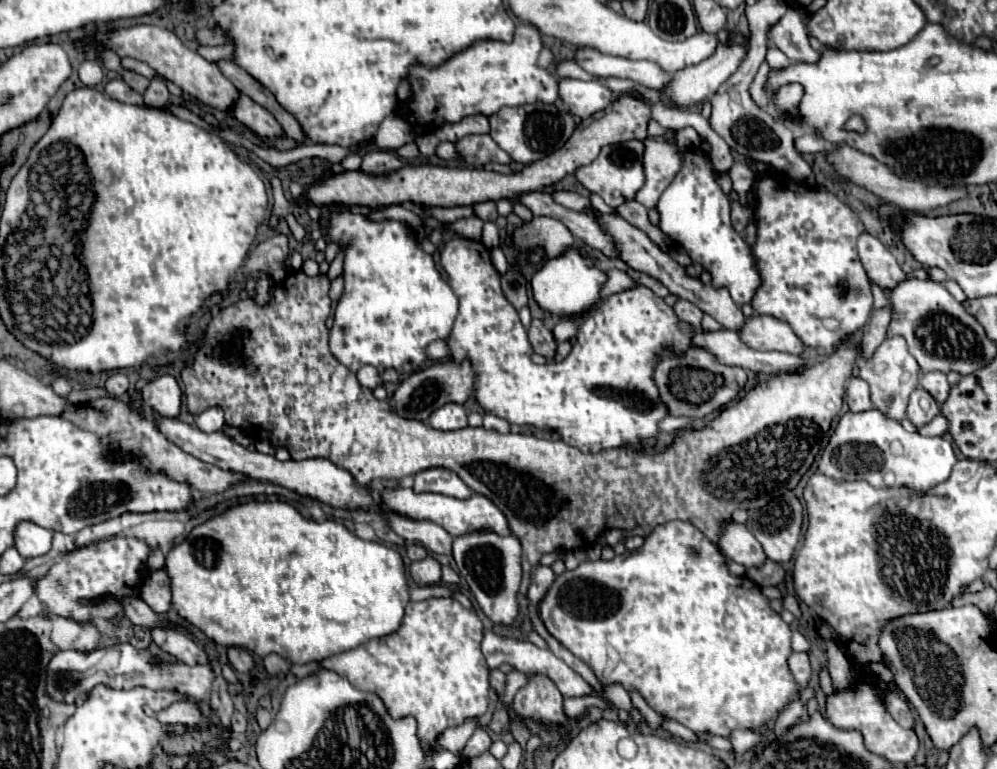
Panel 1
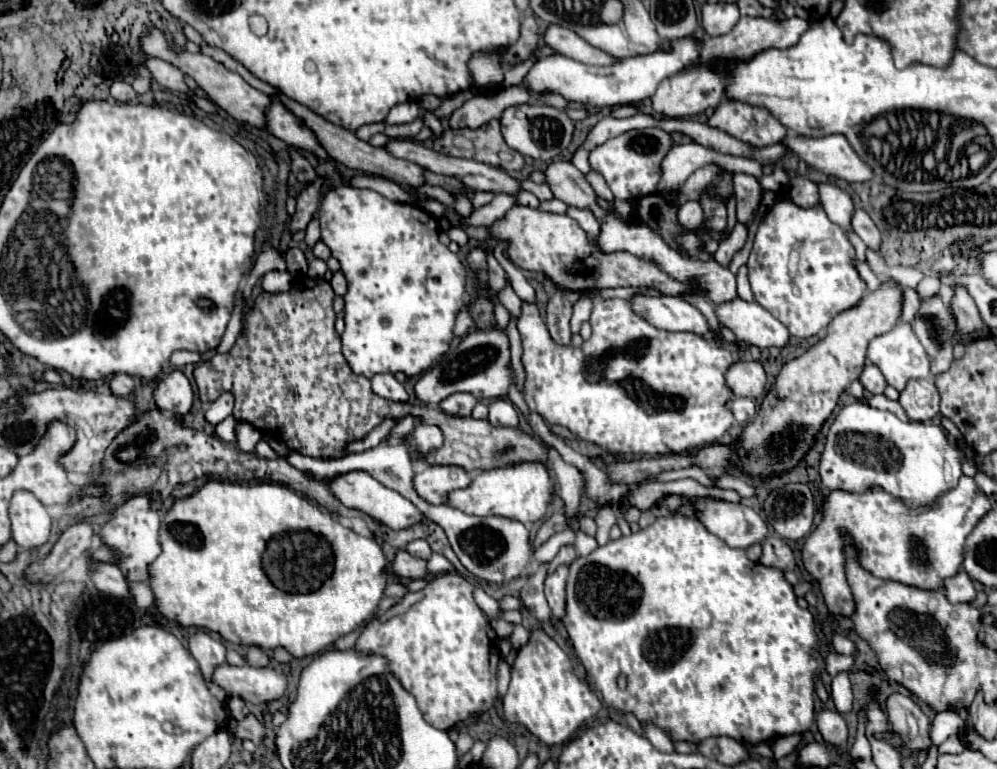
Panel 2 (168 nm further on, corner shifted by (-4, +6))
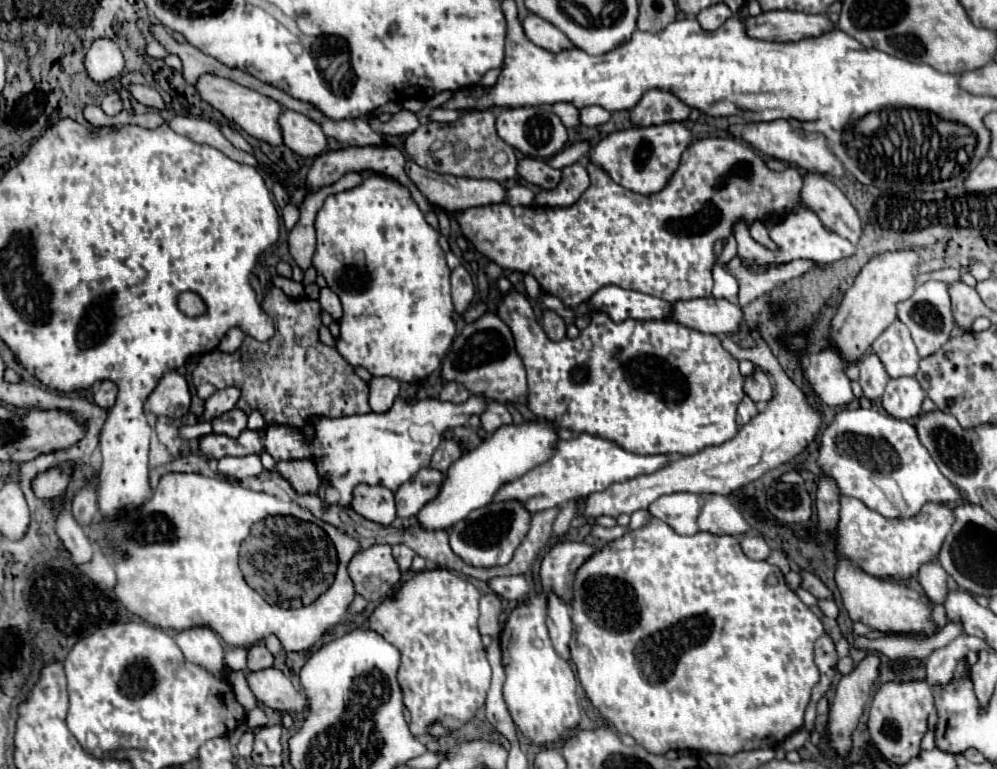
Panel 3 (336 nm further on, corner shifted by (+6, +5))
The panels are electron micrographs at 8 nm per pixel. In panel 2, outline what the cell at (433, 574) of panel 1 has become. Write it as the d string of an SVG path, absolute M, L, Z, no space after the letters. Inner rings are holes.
M400 550L398 556L392 562L392 572L396 572L402 578L426 578L428 576L428 568L424 560L418 560L416 556L410 556L406 550Z

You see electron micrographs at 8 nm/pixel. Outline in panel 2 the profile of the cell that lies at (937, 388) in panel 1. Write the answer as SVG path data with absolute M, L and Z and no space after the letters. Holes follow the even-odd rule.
M940 296L922 302L914 320L914 332L930 356L930 372L934 376L948 372L952 364L954 326L954 318L942 304Z

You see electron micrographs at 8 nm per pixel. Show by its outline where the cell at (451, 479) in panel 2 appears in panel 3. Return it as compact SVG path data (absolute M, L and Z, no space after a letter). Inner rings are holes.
M420 469L418 475L406 481L396 493L396 515L398 517L412 517L416 515L428 501L432 501L444 481L444 473L436 469Z

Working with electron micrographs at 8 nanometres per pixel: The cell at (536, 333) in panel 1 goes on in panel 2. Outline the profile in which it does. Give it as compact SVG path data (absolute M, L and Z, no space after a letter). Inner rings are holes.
M554 288L550 296L546 310L546 326L556 344L570 344L572 334L568 324L570 324L572 308L578 302L578 298L580 298L578 292L570 292L564 288Z

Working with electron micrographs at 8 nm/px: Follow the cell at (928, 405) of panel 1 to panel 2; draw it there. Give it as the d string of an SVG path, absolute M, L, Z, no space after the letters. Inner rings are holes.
M918 378L906 384L906 388L900 392L898 402L902 404L910 420L930 422L938 414L940 396L938 396L938 388L934 388L932 378Z

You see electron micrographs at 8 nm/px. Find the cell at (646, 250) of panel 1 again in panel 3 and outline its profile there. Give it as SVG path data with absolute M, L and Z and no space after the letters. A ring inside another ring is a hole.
M522 157L518 159L518 175L526 179L532 185L538 185L542 189L554 189L560 183L560 171L552 169L546 161L534 159L534 157Z

